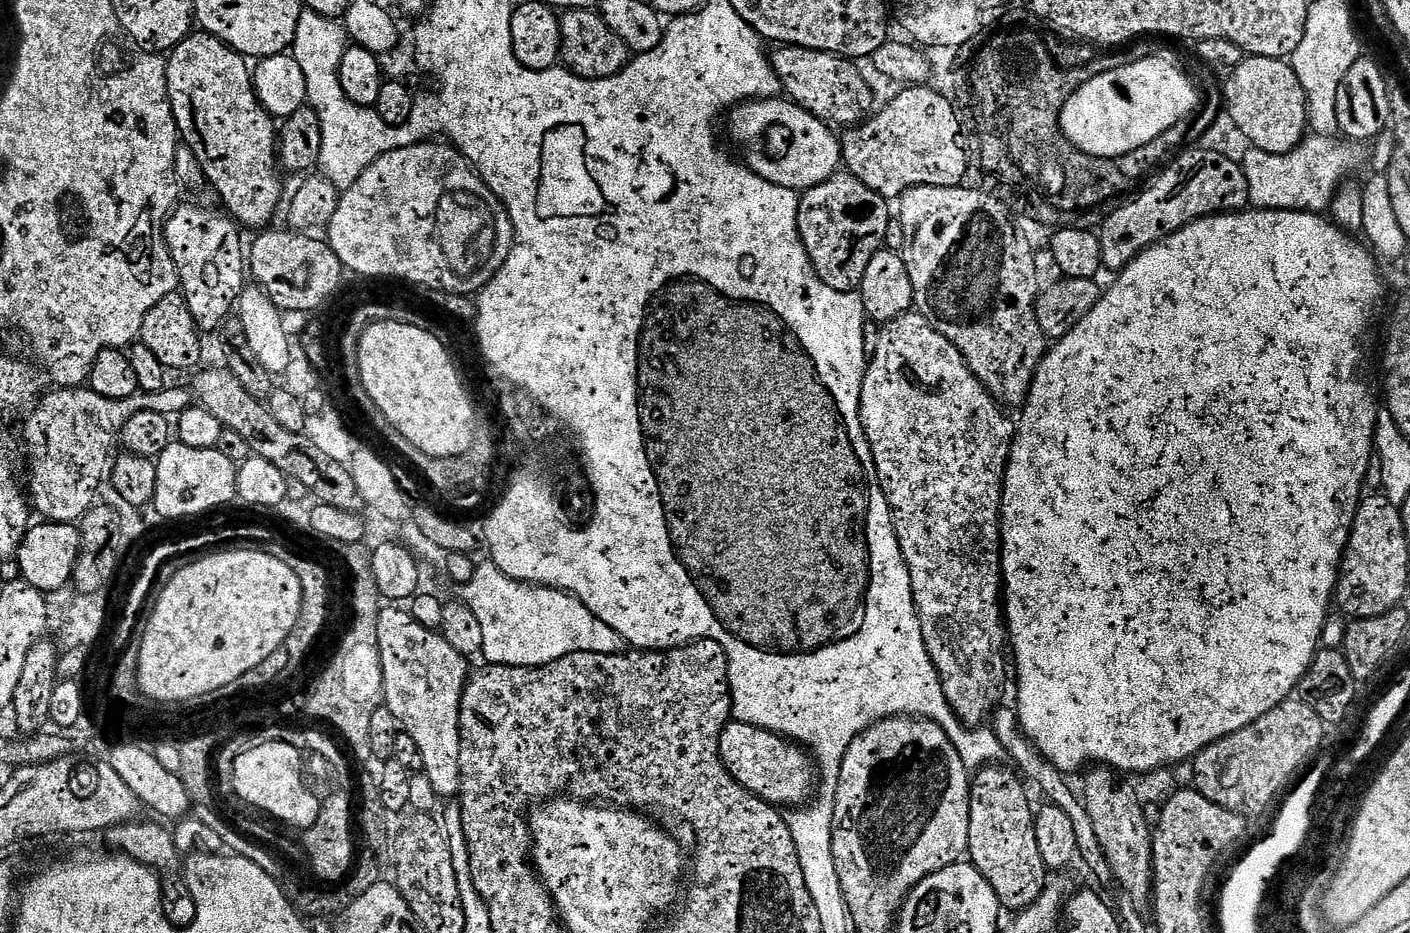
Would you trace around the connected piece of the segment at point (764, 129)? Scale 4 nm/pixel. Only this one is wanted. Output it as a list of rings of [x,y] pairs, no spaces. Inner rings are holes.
[[[787,98],[749,100],[739,105],[739,112],[740,148],[744,151],[745,156],[743,159],[746,161],[747,167],[757,172],[763,180],[777,184],[780,188],[809,190],[837,175],[842,164],[841,141],[832,133],[835,131],[825,121],[819,120],[799,104],[793,104]]]

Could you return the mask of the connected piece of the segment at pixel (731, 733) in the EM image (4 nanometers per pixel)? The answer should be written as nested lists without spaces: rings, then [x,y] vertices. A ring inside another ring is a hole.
[[[725,724],[720,736],[720,756],[725,770],[736,784],[773,806],[803,805],[813,795],[818,780],[818,768],[813,757],[797,741],[753,724]]]

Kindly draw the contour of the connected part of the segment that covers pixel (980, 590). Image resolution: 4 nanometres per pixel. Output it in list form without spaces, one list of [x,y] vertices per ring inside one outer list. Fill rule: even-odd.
[[[913,310],[905,312],[904,315],[894,318],[889,324],[883,325],[879,329],[880,337],[876,340],[876,353],[871,353],[870,359],[866,364],[866,371],[864,373],[864,382],[860,386],[860,421],[864,427],[864,436],[868,440],[868,445],[872,448],[872,463],[874,465],[874,476],[880,484],[884,487],[884,492],[888,495],[888,504],[892,507],[892,513],[890,513],[890,519],[892,527],[896,535],[896,539],[900,542],[900,549],[904,555],[904,560],[908,564],[910,569],[910,578],[912,579],[912,597],[916,603],[916,613],[920,615],[920,621],[922,622],[922,634],[924,635],[924,641],[928,647],[928,653],[930,658],[934,662],[934,666],[940,672],[940,684],[944,688],[944,696],[948,699],[953,710],[956,712],[957,718],[961,720],[965,725],[968,726],[980,726],[984,719],[991,714],[996,708],[996,703],[1000,700],[1000,695],[1004,692],[1004,668],[1006,668],[1006,661],[1000,657],[1000,626],[1005,623],[1006,620],[996,620],[996,537],[1001,533],[1000,530],[1000,511],[996,508],[996,492],[1001,495],[1004,494],[1004,472],[1008,469],[1008,453],[1012,451],[1012,442],[1014,439],[1014,424],[1004,417],[1005,409],[1001,407],[999,403],[994,399],[991,392],[989,392],[981,383],[977,380],[975,374],[968,368],[967,362],[964,360],[964,356],[960,353],[950,341],[943,337],[926,319],[922,316],[919,311]]]

